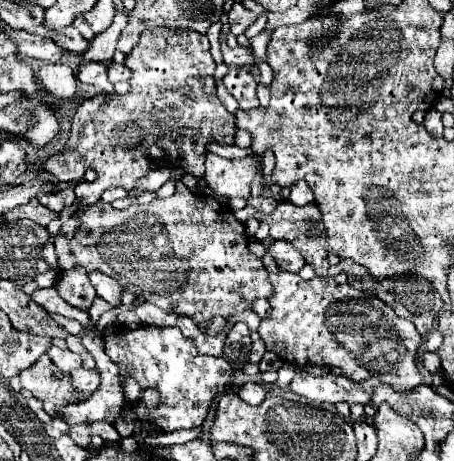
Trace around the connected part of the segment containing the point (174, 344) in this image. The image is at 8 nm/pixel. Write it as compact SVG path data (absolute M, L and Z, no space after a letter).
M120 325L112 335L104 336L103 341L106 355L120 369L120 383L124 383L124 375L130 375L138 381L142 391L158 389L160 399L154 409L148 409L142 397L126 401L126 409L132 409L140 421L154 423L164 433L198 427L206 419L212 401L234 387L232 363L220 357L202 355L196 349L196 343L184 337L178 327L144 325L138 331L132 331Z

